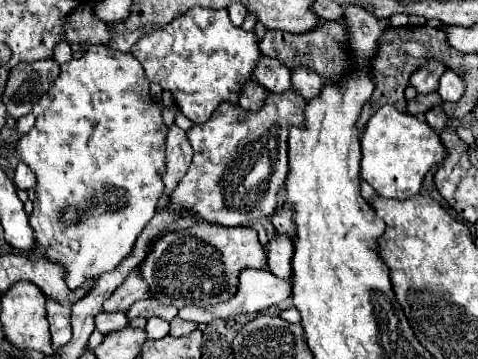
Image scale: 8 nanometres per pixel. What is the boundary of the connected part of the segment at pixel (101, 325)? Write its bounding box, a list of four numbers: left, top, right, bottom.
[95,311,127,335]

